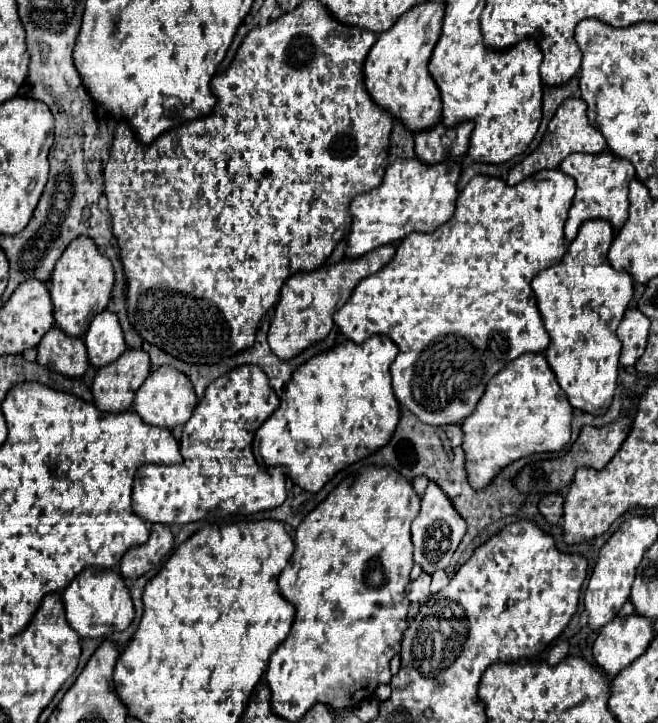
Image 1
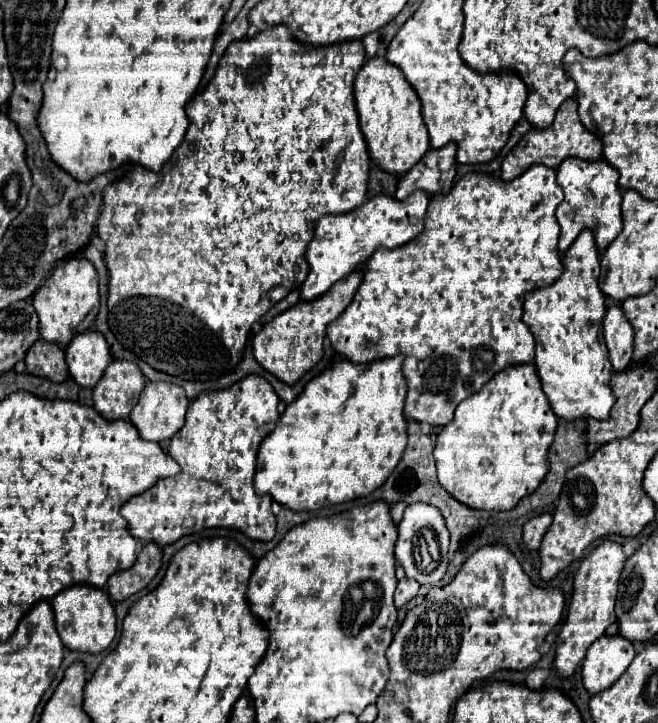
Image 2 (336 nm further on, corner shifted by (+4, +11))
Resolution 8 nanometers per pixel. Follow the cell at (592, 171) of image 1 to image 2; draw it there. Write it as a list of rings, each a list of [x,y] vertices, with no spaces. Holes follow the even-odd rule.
[[[569,158],[557,168],[557,182],[565,192],[565,200],[557,208],[557,222],[561,226],[559,236],[559,252],[563,254],[579,236],[583,228],[589,228],[595,234],[597,248],[603,250],[615,240],[621,232],[621,188],[619,188],[619,172],[611,168],[603,158],[601,160],[579,160]]]

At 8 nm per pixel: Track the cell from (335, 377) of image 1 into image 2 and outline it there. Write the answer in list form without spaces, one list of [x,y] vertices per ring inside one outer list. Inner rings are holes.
[[[403,356],[373,360],[371,364],[351,364],[349,360],[339,360],[315,376],[285,408],[279,416],[279,424],[271,430],[271,436],[267,436],[267,440],[259,446],[255,474],[257,494],[267,492],[279,504],[303,512],[361,498],[379,488],[397,466],[407,446],[407,420],[403,416],[407,384],[401,372],[401,362]]]

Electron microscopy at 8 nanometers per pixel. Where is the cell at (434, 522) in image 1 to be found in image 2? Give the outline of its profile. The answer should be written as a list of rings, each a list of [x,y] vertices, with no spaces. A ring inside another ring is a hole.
[[[423,502],[409,504],[405,508],[405,516],[399,522],[399,538],[395,544],[395,558],[405,568],[407,578],[417,580],[419,584],[435,584],[445,576],[447,570],[447,548],[449,548],[449,532],[443,524],[443,514]]]

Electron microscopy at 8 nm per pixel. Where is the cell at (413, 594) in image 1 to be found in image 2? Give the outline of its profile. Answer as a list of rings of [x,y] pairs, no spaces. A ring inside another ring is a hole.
[[[403,578],[399,580],[397,584],[397,590],[395,590],[395,606],[401,608],[403,604],[407,604],[413,596],[417,596],[419,592],[419,582],[413,580],[413,578]]]

